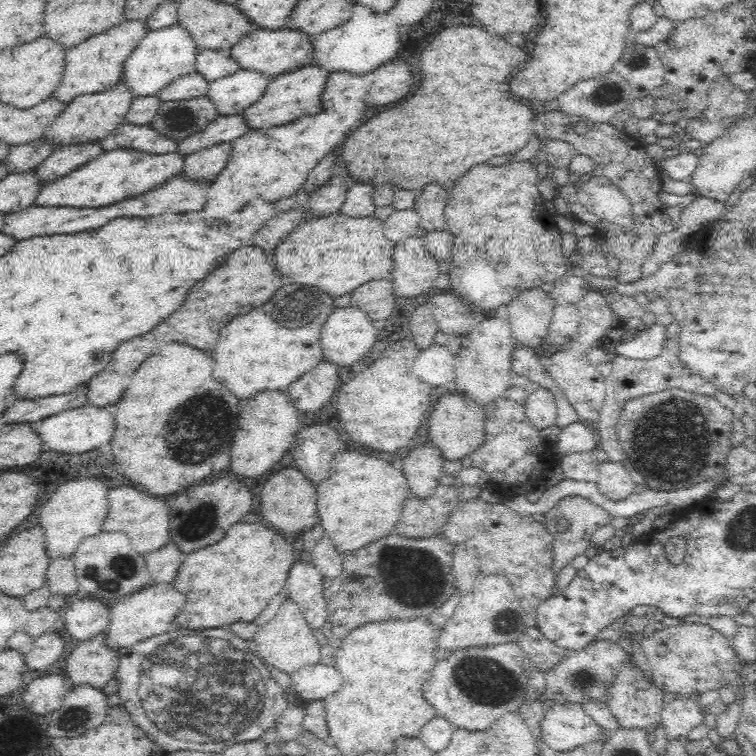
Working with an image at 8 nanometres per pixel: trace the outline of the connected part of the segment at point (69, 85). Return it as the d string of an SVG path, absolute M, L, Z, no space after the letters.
M125 20L117 26L89 37L81 44L68 49L62 83L52 96L68 104L80 95L94 94L119 83L123 78L124 62L130 58L132 51L140 45L148 32L149 27L146 21Z

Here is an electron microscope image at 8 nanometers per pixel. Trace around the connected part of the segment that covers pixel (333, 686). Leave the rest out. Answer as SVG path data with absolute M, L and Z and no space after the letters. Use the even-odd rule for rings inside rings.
M333 664L306 665L291 675L291 689L303 700L324 700L340 690L342 676Z

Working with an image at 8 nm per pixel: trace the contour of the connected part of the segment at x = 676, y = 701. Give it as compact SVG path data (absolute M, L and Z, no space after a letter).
M677 696L665 703L660 721L670 743L684 740L689 730L704 724L702 709L697 697Z

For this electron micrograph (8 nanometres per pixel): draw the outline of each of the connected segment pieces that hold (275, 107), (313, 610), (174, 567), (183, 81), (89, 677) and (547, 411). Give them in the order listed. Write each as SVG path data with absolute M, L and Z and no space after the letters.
M314 62L295 69L271 78L265 93L257 102L244 110L244 119L248 121L248 128L265 129L269 126L278 126L302 118L304 115L318 114L322 110L322 94L326 90L326 83L331 73Z
M298 560L287 578L289 598L296 603L316 633L328 616L323 577L310 560Z
M172 540L170 544L161 546L160 550L148 551L144 556L152 583L156 584L172 584L186 558L186 554Z
M196 70L167 84L156 96L161 101L177 101L197 96L208 95L209 81Z
M102 632L85 641L79 641L78 645L66 658L65 669L69 685L88 685L102 689L112 678L120 664L117 649L111 649L106 645L107 634Z
M542 385L535 391L528 393L523 403L526 407L526 415L534 427L543 430L557 424L558 406L556 401L552 390L544 388Z

